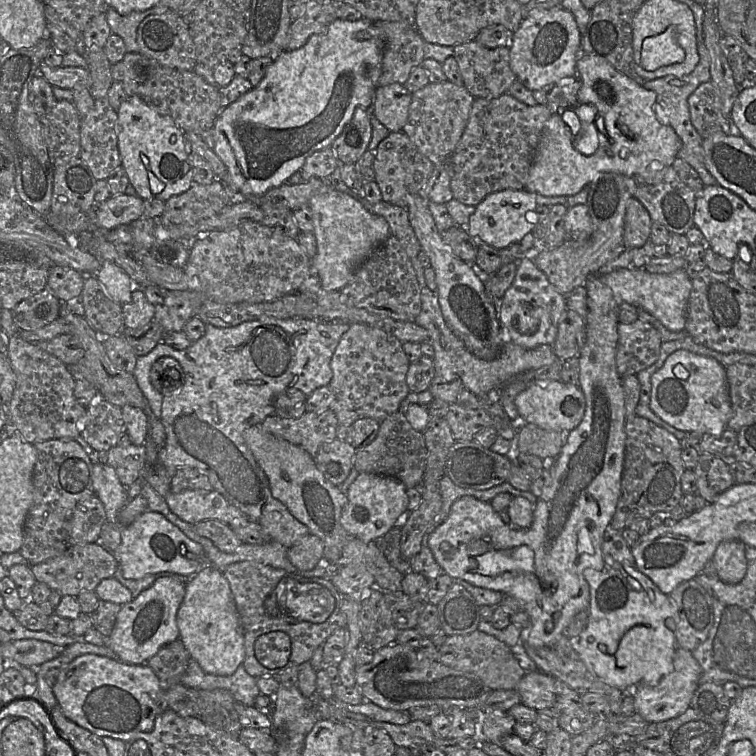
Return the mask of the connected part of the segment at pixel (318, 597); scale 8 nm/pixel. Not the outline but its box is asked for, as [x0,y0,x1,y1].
[222,562,346,679]

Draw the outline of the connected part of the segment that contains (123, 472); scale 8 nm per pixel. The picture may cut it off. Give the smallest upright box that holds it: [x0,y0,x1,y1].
[107,433,146,487]

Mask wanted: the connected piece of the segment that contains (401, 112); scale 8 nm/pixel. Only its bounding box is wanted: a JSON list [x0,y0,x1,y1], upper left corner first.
[371,84,411,132]

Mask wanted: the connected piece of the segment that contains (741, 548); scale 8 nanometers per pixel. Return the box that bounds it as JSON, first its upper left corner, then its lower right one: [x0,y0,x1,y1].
[713,540,747,584]

